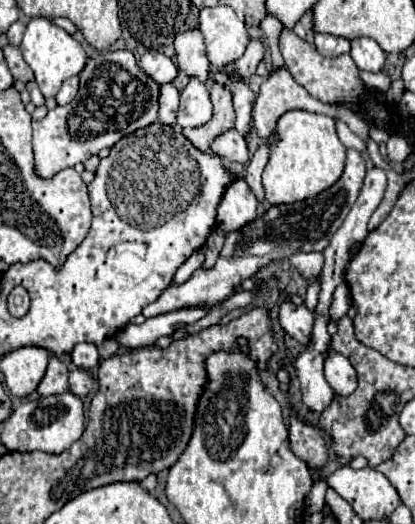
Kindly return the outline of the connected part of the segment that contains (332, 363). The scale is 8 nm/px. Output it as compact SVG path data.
M336 350L328 352L328 356L326 356L324 374L326 374L328 384L332 386L332 390L338 396L350 396L358 386L356 370L352 368L350 360L346 356L342 356L340 352L336 352Z

